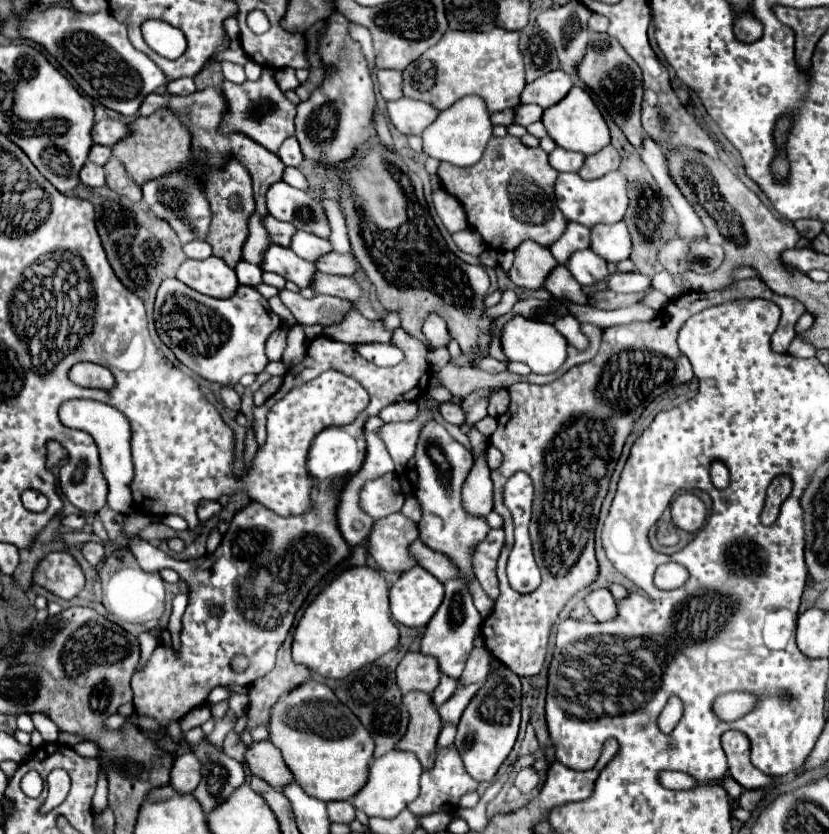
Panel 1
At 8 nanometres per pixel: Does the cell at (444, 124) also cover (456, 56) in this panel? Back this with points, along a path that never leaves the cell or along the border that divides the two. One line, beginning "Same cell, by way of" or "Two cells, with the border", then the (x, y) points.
Two cells, with the border (439, 111), (446, 110), (446, 108), (452, 106), (454, 102), (464, 98), (464, 96), (474, 95), (479, 96), (486, 103), (486, 108), (491, 115)

